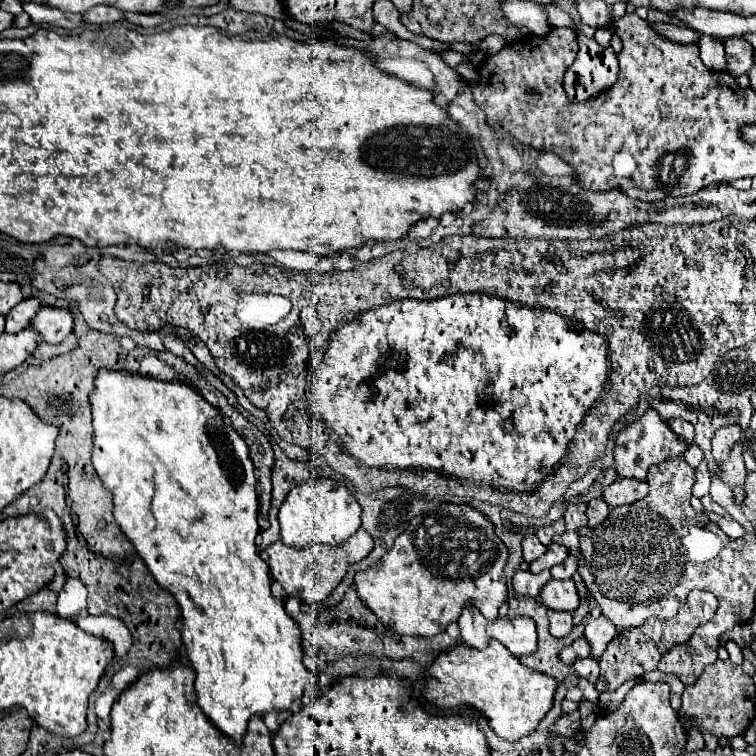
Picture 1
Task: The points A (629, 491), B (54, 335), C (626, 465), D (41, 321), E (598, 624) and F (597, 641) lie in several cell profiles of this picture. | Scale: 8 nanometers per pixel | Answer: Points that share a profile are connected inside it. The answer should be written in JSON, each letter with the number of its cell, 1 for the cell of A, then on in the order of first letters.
{"A":1,"B":2,"C":3,"D":2,"E":4,"F":4}

